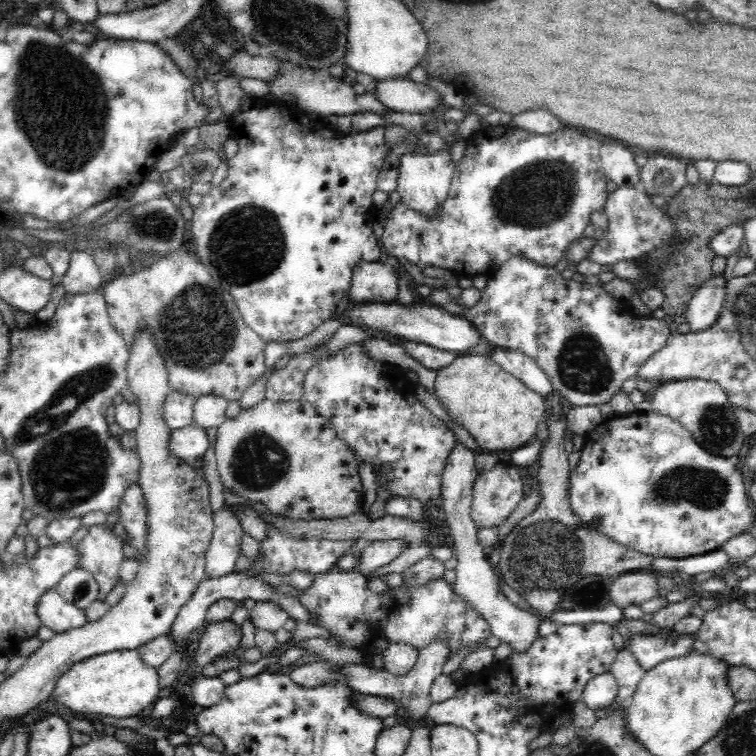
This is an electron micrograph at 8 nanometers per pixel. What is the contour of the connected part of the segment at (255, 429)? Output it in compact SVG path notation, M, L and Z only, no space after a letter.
M262 400L258 402L256 406L250 408L250 410L240 411L240 414L236 420L226 419L222 426L217 429L218 438L216 438L216 456L217 456L217 469L220 475L220 480L224 487L230 490L233 494L236 494L242 498L245 498L248 502L261 502L266 507L266 510L276 515L286 516L293 520L332 520L343 519L356 512L362 512L363 506L363 482L359 475L359 462L356 461L354 454L346 443L342 439L338 438L338 433L330 421L320 417L318 412L314 409L314 406L306 400L298 400L294 402L272 402L270 400Z

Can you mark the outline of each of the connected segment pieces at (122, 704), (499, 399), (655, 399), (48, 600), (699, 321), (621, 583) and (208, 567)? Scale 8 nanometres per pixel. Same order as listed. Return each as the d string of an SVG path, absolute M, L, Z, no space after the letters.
M138 650L110 651L91 656L69 666L58 678L52 696L54 703L74 715L111 716L112 718L136 717L138 712L156 701L159 676L156 668L142 661Z
M462 354L448 366L440 367L436 372L433 395L447 416L466 430L484 452L527 446L546 414L545 398L541 394L530 390L518 377L506 373L486 355Z
M700 379L663 382L654 385L651 405L656 413L677 421L709 454L722 458L743 455L746 437L741 432L728 395L718 383Z
M48 588L38 598L36 613L40 624L51 628L55 633L63 633L87 623L84 611L66 602L56 588Z
M724 272L713 274L709 280L700 284L685 312L686 329L700 332L704 328L710 328L711 324L716 322L724 302L726 285Z
M635 571L614 578L608 595L610 602L623 610L628 606L642 607L642 604L657 596L658 588L657 577Z
M224 506L213 514L213 538L205 558L205 575L208 579L226 576L241 553L242 538L246 536L239 518Z

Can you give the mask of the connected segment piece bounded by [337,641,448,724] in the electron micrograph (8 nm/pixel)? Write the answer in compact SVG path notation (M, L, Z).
M432 641L418 653L415 665L405 674L406 676L393 676L384 669L366 667L362 663L340 666L337 670L346 677L349 688L368 695L386 697L386 699L400 703L398 708L402 707L408 718L415 719L415 724L419 724L427 720L427 712L433 703L429 697L430 689L434 680L442 675L442 666L444 666L446 658L448 658L446 643L444 641Z

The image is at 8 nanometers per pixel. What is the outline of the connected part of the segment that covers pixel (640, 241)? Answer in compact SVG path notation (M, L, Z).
M639 185L637 187L618 187L609 194L604 211L609 227L587 254L588 260L601 265L613 266L617 262L638 261L646 254L646 251L654 250L654 247L669 242L677 231L673 218L655 206L652 199Z

